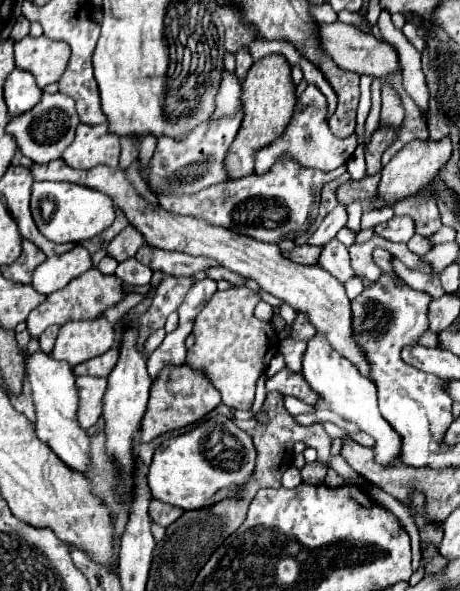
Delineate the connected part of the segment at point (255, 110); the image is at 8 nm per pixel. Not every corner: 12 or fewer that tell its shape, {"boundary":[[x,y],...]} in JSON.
{"boundary":[[263,57],[243,79],[229,181],[283,135],[295,107],[291,67]]}

